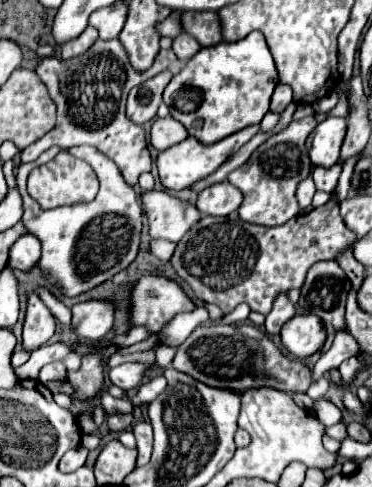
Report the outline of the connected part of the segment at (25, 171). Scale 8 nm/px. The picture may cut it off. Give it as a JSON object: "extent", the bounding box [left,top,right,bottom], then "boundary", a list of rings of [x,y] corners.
{"extent":[17,146,143,296],"boundary":[[[57,146],[45,150],[37,160],[21,164],[17,170],[17,188],[23,196],[23,216],[21,224],[39,238],[41,242],[41,258],[37,262],[37,270],[47,286],[63,288],[63,296],[79,296],[97,284],[113,278],[117,272],[127,268],[139,250],[139,232],[143,228],[143,210],[137,192],[123,180],[117,166],[103,156],[93,146],[69,148],[71,154],[83,158],[95,170],[99,178],[99,192],[93,202],[59,206],[53,210],[43,210],[29,194],[27,194],[27,176],[33,168],[53,160],[59,154]]]}

